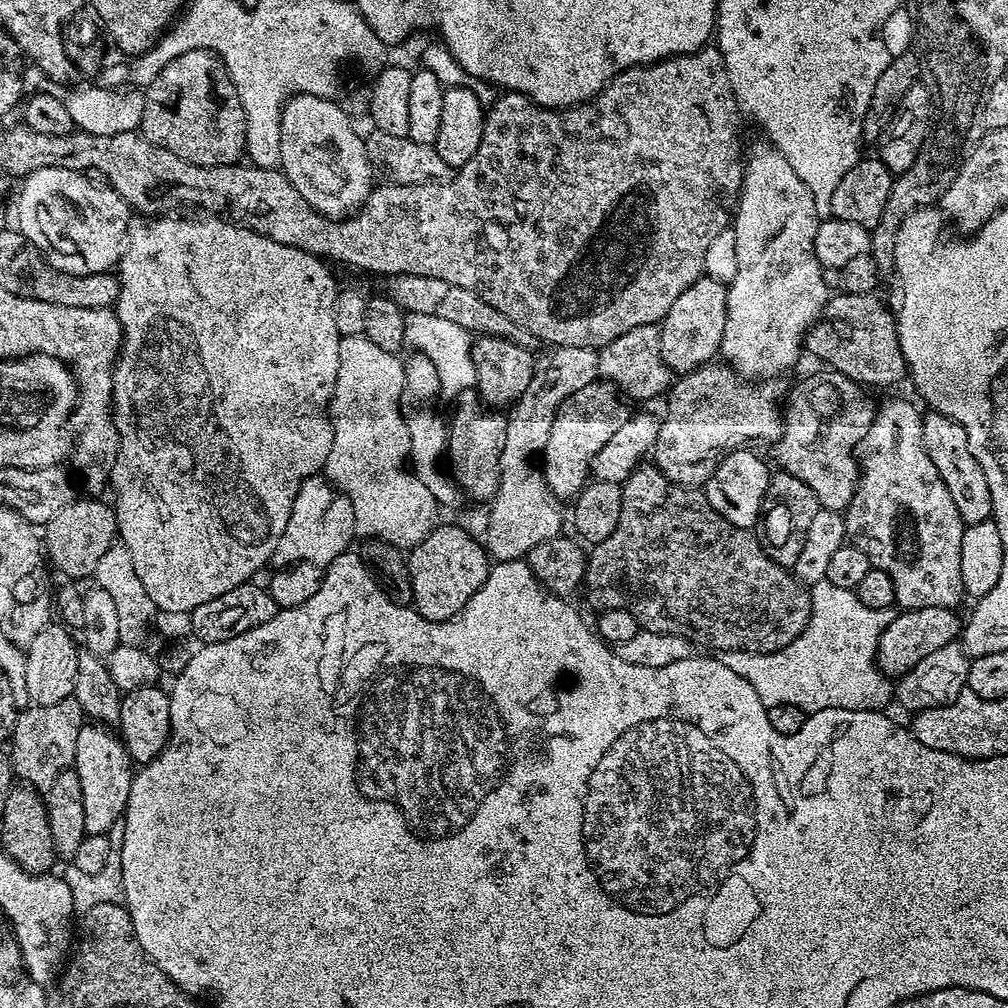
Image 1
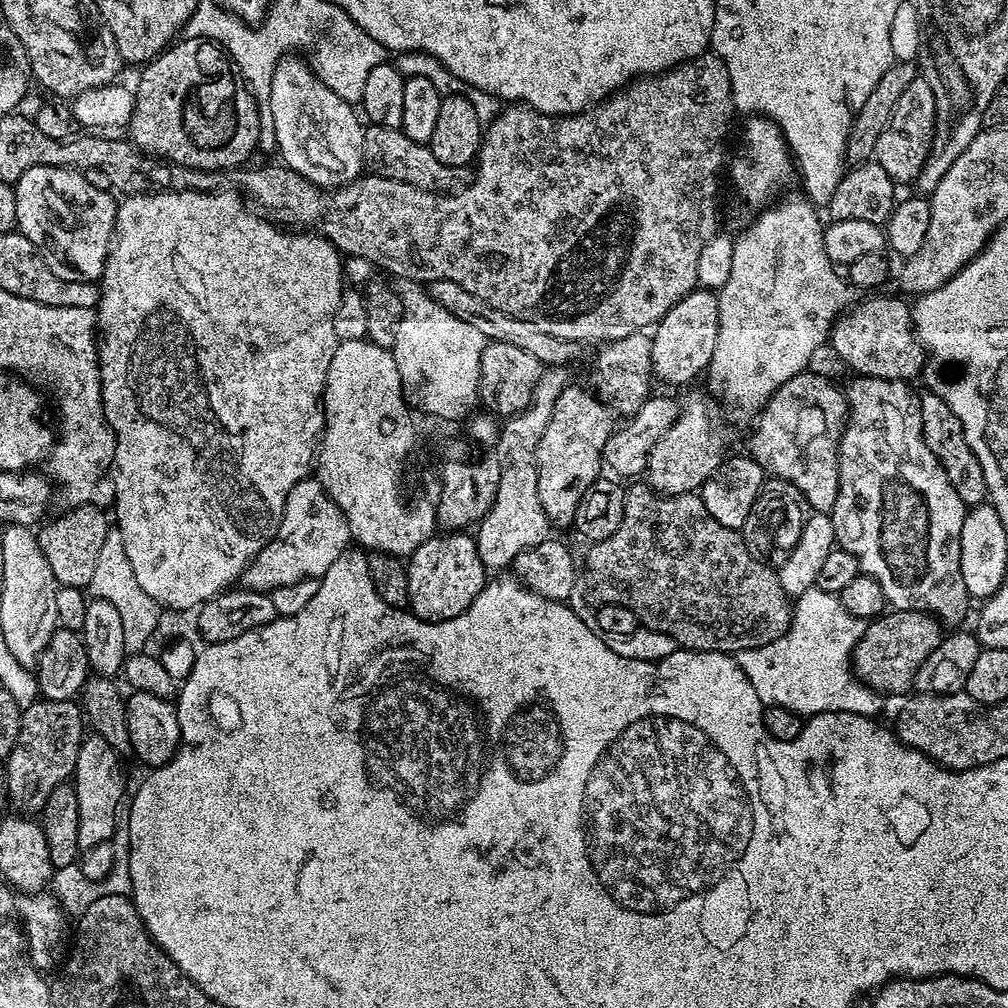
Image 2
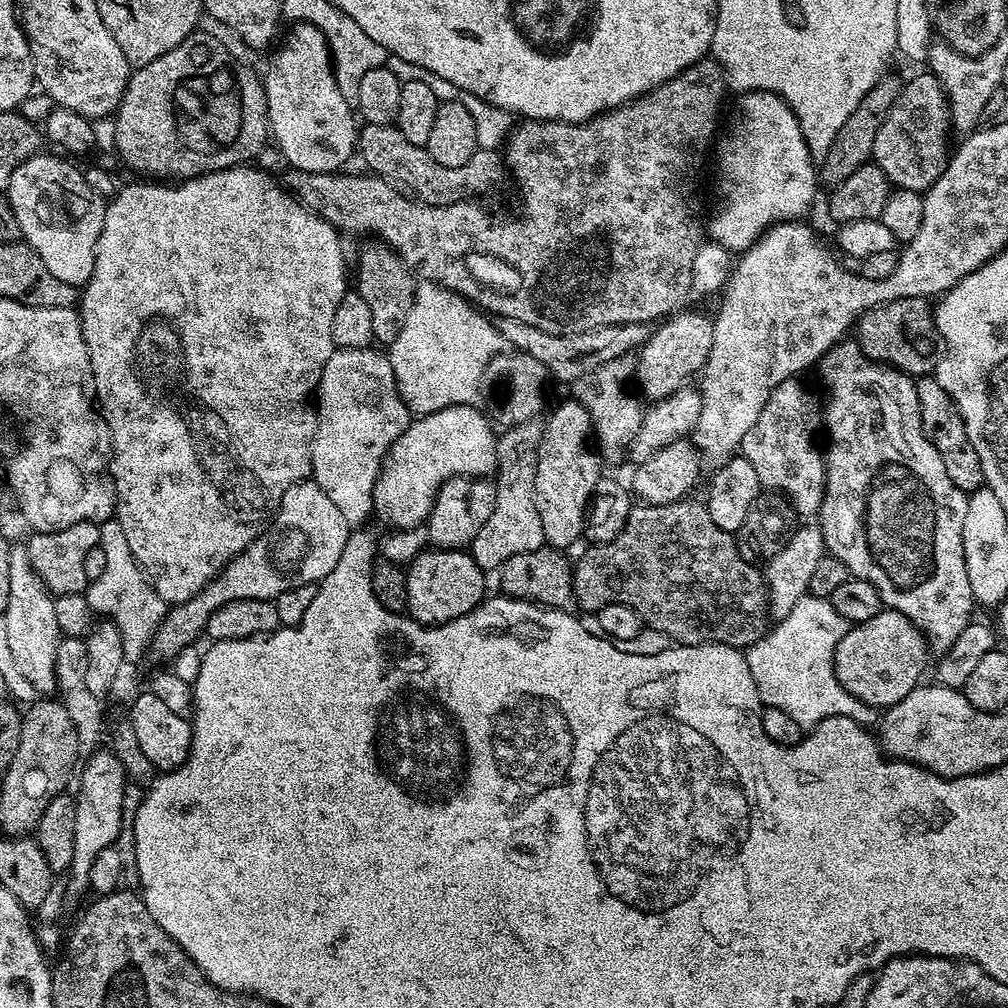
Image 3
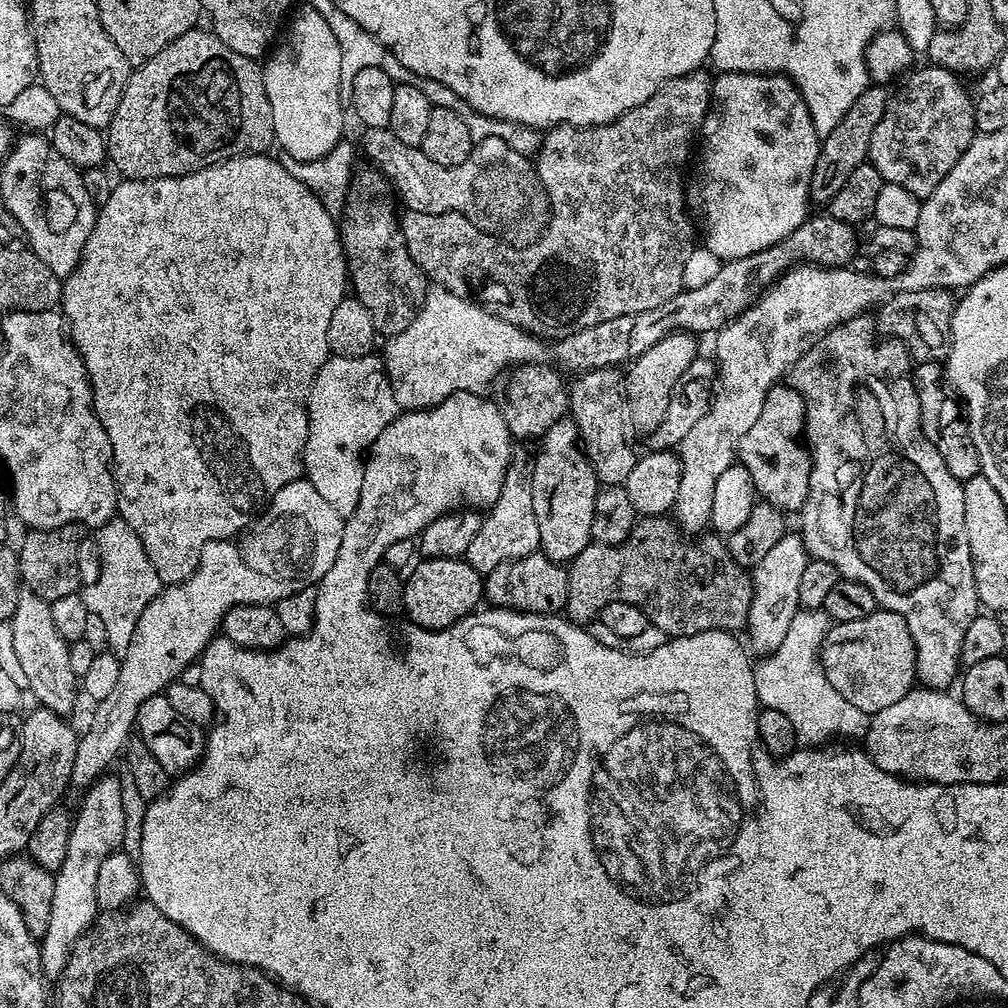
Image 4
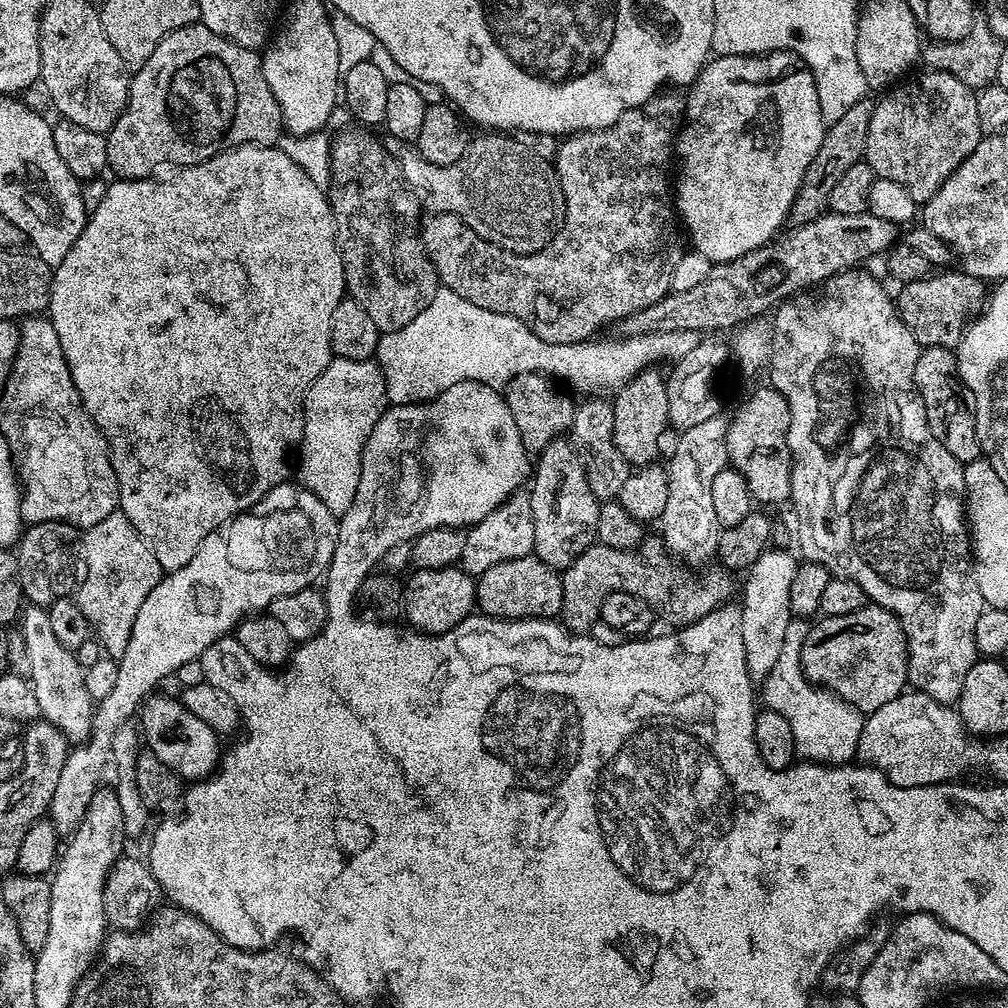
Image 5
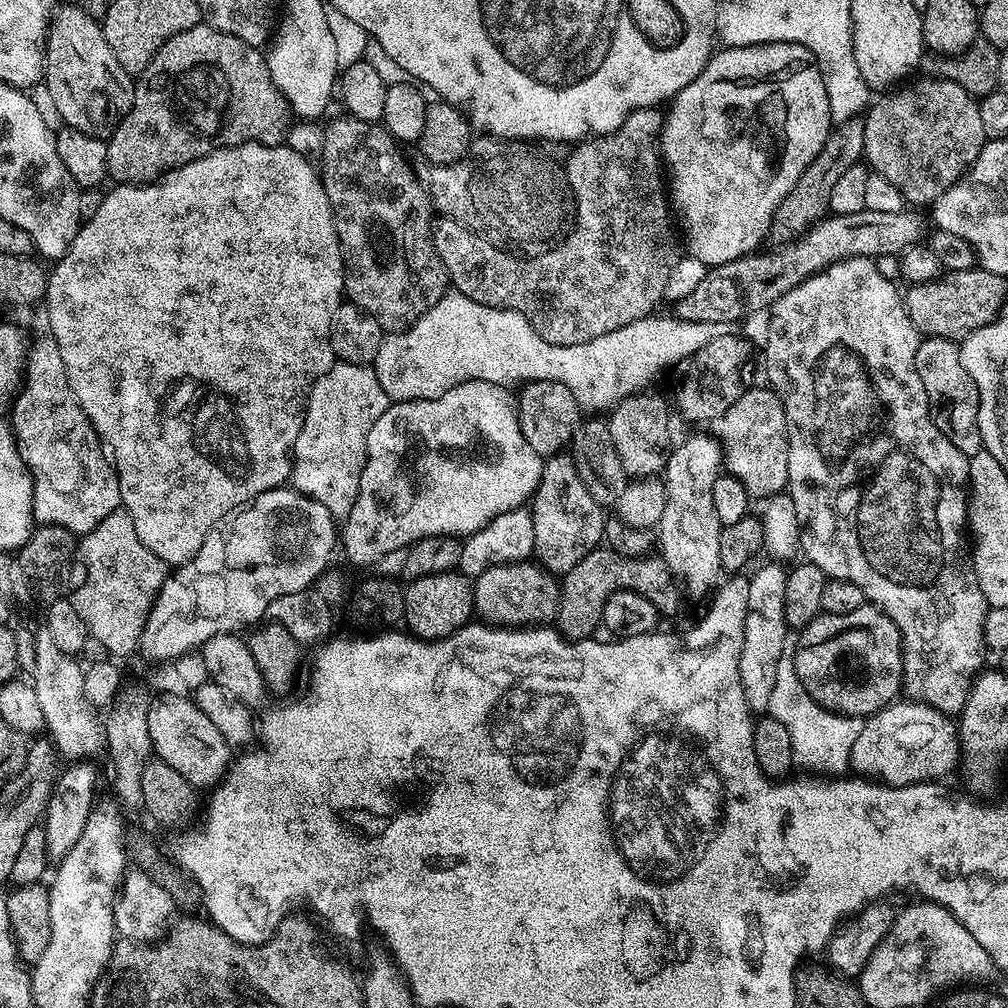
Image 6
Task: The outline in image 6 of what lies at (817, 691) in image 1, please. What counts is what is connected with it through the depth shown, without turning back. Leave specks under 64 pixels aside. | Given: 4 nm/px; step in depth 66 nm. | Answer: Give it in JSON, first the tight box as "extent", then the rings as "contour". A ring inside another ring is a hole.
{"extent":[767,651,864,778],"contour":[[[784,651],[778,662],[778,674],[770,694],[767,715],[786,726],[790,733],[790,746],[794,746],[794,765],[804,771],[801,773],[815,774],[820,778],[836,778],[849,771],[850,750],[858,734],[862,734],[864,720],[858,716],[842,716],[814,702],[814,698],[810,698],[796,676],[791,651]]]}

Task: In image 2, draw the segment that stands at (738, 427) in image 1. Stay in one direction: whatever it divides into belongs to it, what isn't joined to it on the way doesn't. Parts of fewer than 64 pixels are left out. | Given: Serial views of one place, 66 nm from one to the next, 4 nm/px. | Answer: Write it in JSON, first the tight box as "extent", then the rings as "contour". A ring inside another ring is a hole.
{"extent":[646,392,725,496],"contour":[[[692,392],[688,401],[683,401],[680,417],[666,434],[662,434],[662,438],[658,438],[654,450],[650,450],[648,455],[646,483],[663,496],[677,496],[703,488],[704,483],[716,473],[716,467],[725,459],[724,428],[716,417],[717,401],[701,392]]]}

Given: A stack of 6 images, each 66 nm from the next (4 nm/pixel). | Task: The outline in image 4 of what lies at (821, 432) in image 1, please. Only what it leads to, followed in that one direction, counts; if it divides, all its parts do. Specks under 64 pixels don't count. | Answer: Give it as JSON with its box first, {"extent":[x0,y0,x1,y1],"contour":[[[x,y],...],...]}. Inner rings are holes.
{"extent":[738,382,812,514],"contour":[[[777,382],[772,385],[772,389],[766,394],[766,400],[762,402],[762,412],[758,414],[758,422],[754,422],[754,426],[750,426],[750,430],[746,434],[742,434],[738,449],[738,460],[739,463],[744,464],[750,470],[750,478],[754,478],[756,495],[760,500],[770,502],[775,508],[780,509],[780,511],[785,514],[791,514],[791,512],[799,513],[801,509],[803,509],[804,504],[808,501],[808,491],[810,490],[812,458],[804,441],[804,399],[792,388],[791,384],[787,382]]]}

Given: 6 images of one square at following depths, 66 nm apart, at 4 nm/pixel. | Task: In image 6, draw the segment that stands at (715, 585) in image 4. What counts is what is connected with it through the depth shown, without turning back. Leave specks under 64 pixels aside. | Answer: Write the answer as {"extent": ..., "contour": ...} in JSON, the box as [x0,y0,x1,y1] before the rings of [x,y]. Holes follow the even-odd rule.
{"extent":[554,546,682,642],"contour":[[[607,546],[595,548],[574,570],[562,578],[560,584],[560,605],[554,621],[561,636],[569,642],[589,639],[604,619],[604,607],[615,592],[637,592],[650,602],[665,617],[672,616],[682,601],[682,592],[677,581],[663,559],[633,558],[613,552]]]}

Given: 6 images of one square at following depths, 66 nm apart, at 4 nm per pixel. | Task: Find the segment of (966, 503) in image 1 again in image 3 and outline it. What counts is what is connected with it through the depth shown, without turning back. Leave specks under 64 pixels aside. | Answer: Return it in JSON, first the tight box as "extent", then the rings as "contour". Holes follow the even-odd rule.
{"extent":[916,375,984,494],"contour":[[[935,375],[922,376],[916,380],[916,389],[926,438],[934,446],[934,450],[942,454],[942,462],[946,465],[946,474],[950,474],[950,482],[954,482],[954,486],[958,486],[963,492],[971,494],[984,484],[982,462],[974,450],[974,442],[970,442],[970,434],[966,434],[964,419],[952,400],[952,395],[940,385]]]}

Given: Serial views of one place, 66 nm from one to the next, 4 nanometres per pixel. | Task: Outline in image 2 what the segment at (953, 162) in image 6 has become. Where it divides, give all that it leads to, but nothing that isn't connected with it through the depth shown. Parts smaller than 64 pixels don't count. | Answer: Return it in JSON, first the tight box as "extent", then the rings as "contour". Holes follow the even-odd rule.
{"extent":[874,78,936,185],"contour":[[[922,78],[910,82],[902,98],[898,98],[898,106],[894,106],[890,122],[886,130],[882,130],[882,138],[878,138],[874,157],[875,163],[880,164],[882,170],[886,170],[886,174],[890,174],[890,178],[896,181],[897,185],[911,185],[924,169],[924,163],[932,149],[935,118],[936,99],[930,86]]]}

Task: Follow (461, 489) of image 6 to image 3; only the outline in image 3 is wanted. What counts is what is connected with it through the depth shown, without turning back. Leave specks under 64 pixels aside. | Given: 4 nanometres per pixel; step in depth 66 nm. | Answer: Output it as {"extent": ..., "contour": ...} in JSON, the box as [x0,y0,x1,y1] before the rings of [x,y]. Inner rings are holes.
{"extent":[372,404,498,530],"contour":[[[456,404],[454,407],[417,417],[409,423],[407,430],[391,444],[375,482],[372,503],[377,518],[379,516],[380,519],[389,521],[392,524],[390,526],[398,530],[421,527],[432,512],[433,502],[445,481],[454,476],[484,478],[495,471],[498,438],[488,422],[489,417],[486,414],[485,417],[478,409],[475,405]]]}

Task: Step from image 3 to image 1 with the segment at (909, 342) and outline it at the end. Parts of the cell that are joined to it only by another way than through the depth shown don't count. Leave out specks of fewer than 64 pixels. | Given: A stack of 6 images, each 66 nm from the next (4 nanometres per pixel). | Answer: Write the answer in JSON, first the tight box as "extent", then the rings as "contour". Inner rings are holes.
{"extent":[804,294,906,388],"contour":[[[836,294],[831,297],[828,301],[828,305],[824,307],[824,312],[821,314],[819,320],[812,325],[809,333],[804,338],[804,348],[807,351],[812,351],[814,355],[817,356],[820,360],[825,360],[827,367],[833,372],[841,372],[846,374],[846,378],[850,378],[855,382],[855,384],[862,384],[865,386],[871,386],[871,384],[877,384],[878,387],[884,388],[887,384],[896,384],[900,379],[905,379],[906,376],[906,365],[904,363],[904,355],[900,349],[900,339],[896,333],[896,318],[893,312],[893,309],[888,309],[882,301],[879,300],[879,295],[869,294],[867,296],[859,296],[858,294]]]}

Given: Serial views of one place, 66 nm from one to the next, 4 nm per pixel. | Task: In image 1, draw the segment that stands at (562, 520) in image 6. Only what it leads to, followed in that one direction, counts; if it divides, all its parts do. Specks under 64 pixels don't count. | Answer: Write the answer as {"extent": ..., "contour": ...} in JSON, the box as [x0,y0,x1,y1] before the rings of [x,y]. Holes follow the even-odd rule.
{"extent":[542,378,630,501],"contour":[[[597,378],[590,386],[570,394],[557,410],[550,426],[550,438],[542,453],[544,481],[557,501],[571,501],[590,480],[590,469],[594,454],[610,442],[610,437],[625,424],[630,415],[629,401],[619,388],[603,378]]]}

